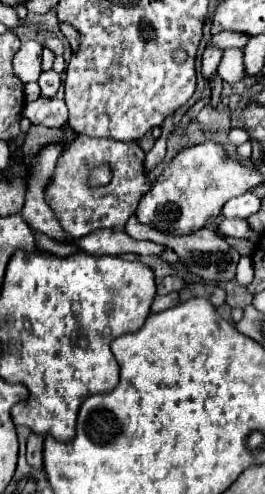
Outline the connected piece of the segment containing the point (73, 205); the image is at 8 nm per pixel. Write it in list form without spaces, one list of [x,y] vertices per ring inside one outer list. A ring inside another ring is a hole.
[[[78,134],[72,144],[60,154],[56,170],[44,190],[44,198],[56,214],[66,240],[76,240],[92,230],[122,228],[136,212],[138,200],[148,192],[150,184],[144,170],[144,150],[138,142],[116,142],[110,138],[90,138]],[[100,164],[108,164],[112,180],[106,186],[90,186],[90,172]]]

